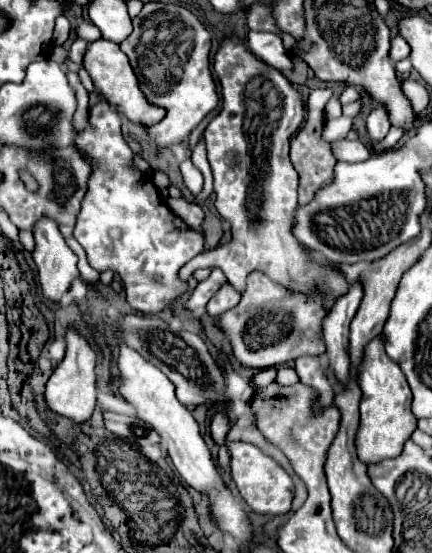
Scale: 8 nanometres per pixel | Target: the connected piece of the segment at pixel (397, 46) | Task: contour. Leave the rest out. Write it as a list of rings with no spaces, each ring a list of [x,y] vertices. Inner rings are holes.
[[[398,35],[392,39],[392,49],[390,49],[390,59],[396,63],[400,59],[406,59],[410,55],[410,45]]]

